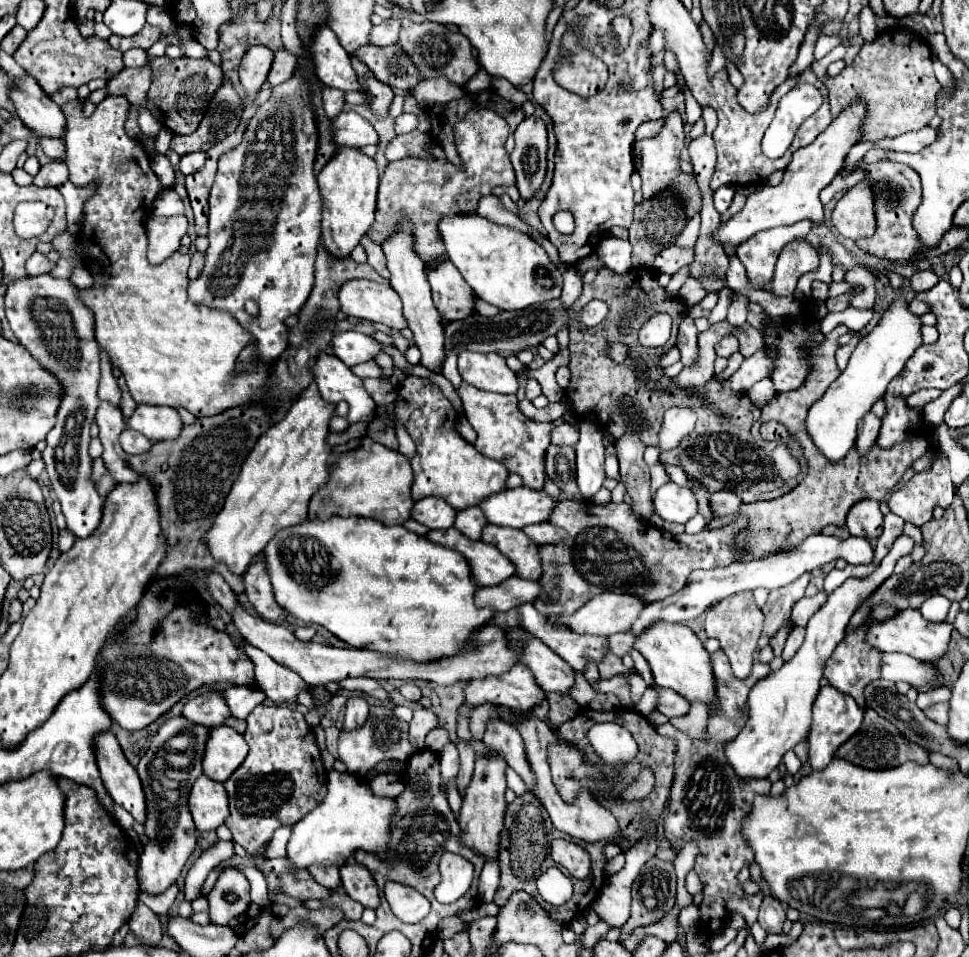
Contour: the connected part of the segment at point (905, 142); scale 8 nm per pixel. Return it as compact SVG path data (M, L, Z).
M924 127L916 133L906 133L906 135L900 135L896 139L888 139L888 141L882 141L886 149L894 149L894 151L908 151L908 153L918 153L922 151L928 143L934 141L934 137L938 137L938 129L932 129L932 127Z

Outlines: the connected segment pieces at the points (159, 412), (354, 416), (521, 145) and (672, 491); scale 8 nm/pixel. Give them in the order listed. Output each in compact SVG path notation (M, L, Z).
M138 405L126 425L146 435L152 443L176 439L184 427L176 409L154 405Z
M322 353L322 355L316 359L312 371L314 371L314 379L316 379L318 391L320 391L320 395L322 395L324 401L328 401L328 403L332 403L332 405L336 405L336 403L340 403L340 401L346 401L346 403L348 403L350 411L348 411L348 417L346 417L346 419L348 419L350 425L352 425L352 423L360 423L360 421L364 421L364 423L370 421L370 417L372 417L374 411L376 411L376 403L374 403L374 399L368 395L368 391L364 389L362 379L356 377L356 375L350 371L350 367L346 367L338 357Z
M526 117L516 133L516 147L510 155L516 171L516 189L524 201L530 201L538 191L546 175L546 149L548 135L542 119Z
M668 483L656 491L654 509L664 521L686 525L698 513L696 497L690 487L680 487L676 483Z

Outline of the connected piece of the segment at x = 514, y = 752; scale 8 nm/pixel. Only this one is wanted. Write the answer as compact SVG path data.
M494 719L488 723L484 743L488 749L494 749L498 755L502 755L506 759L508 767L512 767L522 777L528 793L538 797L536 795L536 777L526 761L526 749L524 749L524 741L522 741L520 733L514 731L512 725Z

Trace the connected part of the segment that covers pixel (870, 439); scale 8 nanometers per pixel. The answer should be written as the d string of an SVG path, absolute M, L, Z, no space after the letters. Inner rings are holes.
M866 413L860 425L860 431L858 431L858 439L856 439L856 447L862 455L876 443L878 429L880 429L880 419L874 413Z

